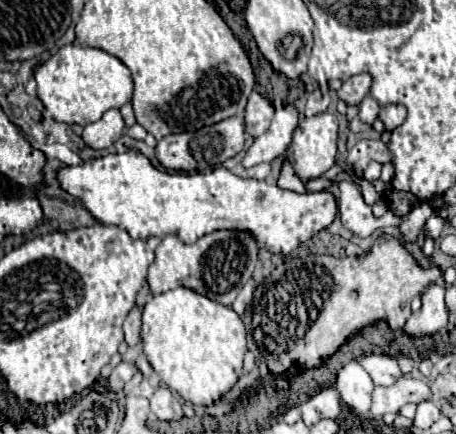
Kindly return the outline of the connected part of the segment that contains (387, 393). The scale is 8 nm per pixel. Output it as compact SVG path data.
M401 376L393 386L375 386L371 394L371 412L375 416L383 416L387 412L397 412L403 404L419 404L427 398L431 398L431 390L425 380Z

